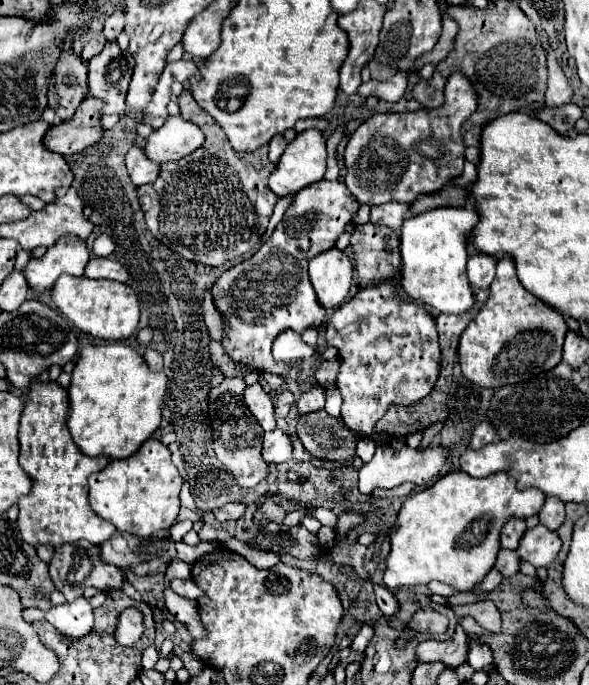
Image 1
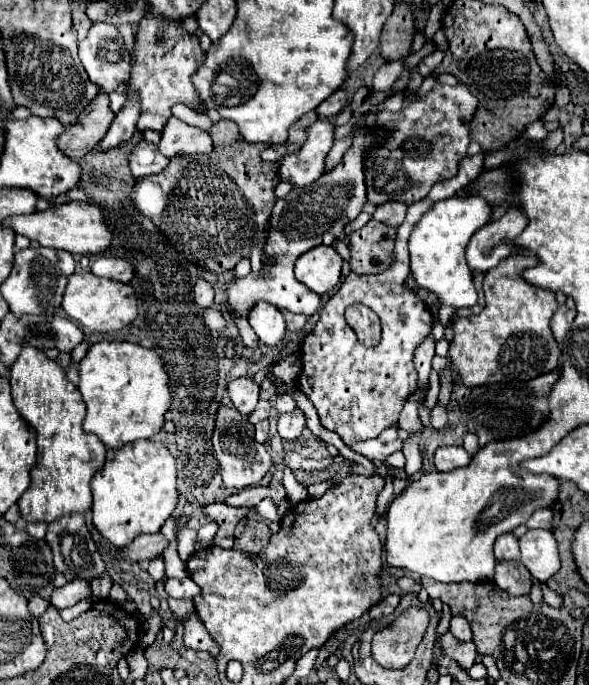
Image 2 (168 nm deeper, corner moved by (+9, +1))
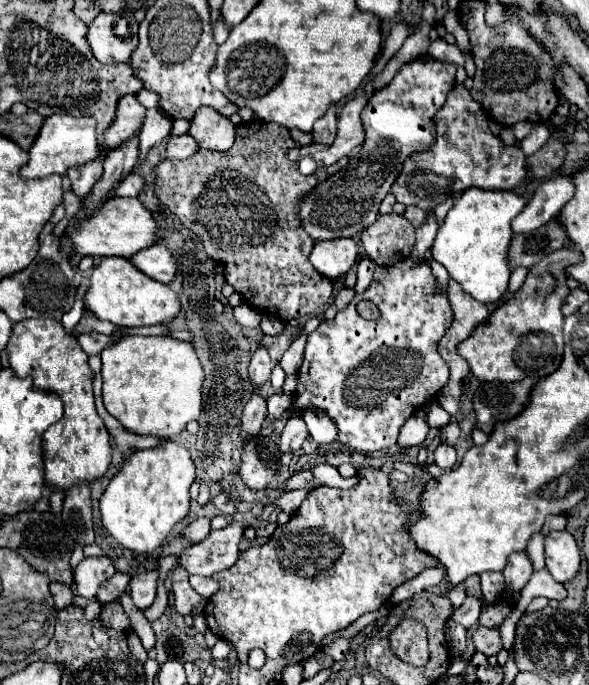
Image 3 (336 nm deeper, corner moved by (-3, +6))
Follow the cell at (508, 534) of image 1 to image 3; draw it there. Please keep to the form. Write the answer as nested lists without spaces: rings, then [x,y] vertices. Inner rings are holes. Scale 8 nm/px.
[[[514,552],[502,572],[506,578],[506,586],[518,592],[530,580],[532,570],[534,568],[532,568],[532,560],[530,560],[528,552]]]

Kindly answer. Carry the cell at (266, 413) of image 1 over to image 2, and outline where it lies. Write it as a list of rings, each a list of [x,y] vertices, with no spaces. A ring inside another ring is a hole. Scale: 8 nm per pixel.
[[[236,377],[228,383],[228,395],[230,395],[234,407],[242,415],[248,415],[248,413],[252,413],[252,409],[258,403],[260,387],[250,377]]]

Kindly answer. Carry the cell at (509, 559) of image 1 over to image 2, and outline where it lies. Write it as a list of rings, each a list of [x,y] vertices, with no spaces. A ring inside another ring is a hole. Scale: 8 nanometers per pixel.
[[[498,563],[494,583],[510,595],[530,595],[532,575],[522,563]]]

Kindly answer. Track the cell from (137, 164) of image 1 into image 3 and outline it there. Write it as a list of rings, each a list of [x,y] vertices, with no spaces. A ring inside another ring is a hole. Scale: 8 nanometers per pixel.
[[[172,136],[168,140],[168,146],[166,146],[166,158],[172,160],[172,158],[178,158],[178,160],[186,160],[188,156],[192,156],[194,152],[198,152],[198,146],[196,142],[190,138],[190,136]]]

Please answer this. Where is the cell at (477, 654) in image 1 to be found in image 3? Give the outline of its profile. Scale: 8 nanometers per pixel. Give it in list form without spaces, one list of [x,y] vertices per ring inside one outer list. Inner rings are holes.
[[[466,598],[464,604],[454,612],[454,620],[464,628],[472,628],[478,624],[482,602],[478,598]]]

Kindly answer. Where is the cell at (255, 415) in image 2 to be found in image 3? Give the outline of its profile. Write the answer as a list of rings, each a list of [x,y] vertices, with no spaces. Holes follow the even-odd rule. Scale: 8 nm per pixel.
[[[254,394],[248,400],[248,404],[244,406],[244,412],[242,412],[242,418],[240,418],[242,440],[252,436],[252,434],[258,434],[264,420],[266,420],[266,398],[260,396],[260,394]]]

